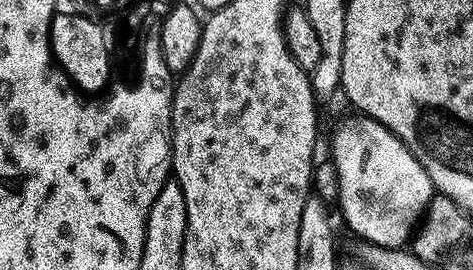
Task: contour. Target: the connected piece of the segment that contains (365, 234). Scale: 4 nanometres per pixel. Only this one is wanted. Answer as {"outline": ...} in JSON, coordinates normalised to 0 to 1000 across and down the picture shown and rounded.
{"outline":[[[744,426],[704,493],[704,578],[700,600],[712,641],[715,722],[710,756],[721,759],[729,819],[765,893],[808,907],[820,922],[846,922],[871,881],[886,807],[896,793],[920,704],[903,633],[877,589],[877,574],[837,500],[799,448],[770,426]]]}

